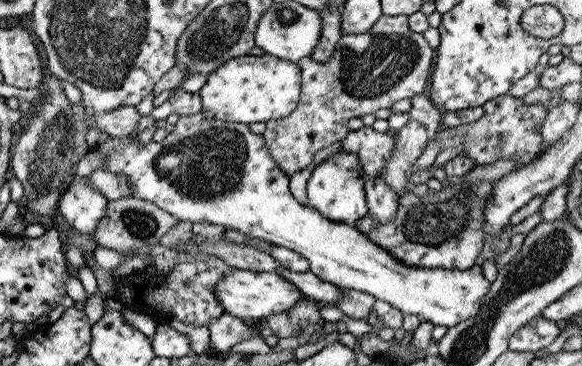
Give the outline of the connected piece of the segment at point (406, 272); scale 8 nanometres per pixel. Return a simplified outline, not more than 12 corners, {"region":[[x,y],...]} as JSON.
{"region":[[180,116],[93,150],[131,197],[308,260],[435,326],[490,283],[403,266],[295,201],[247,124]]}

